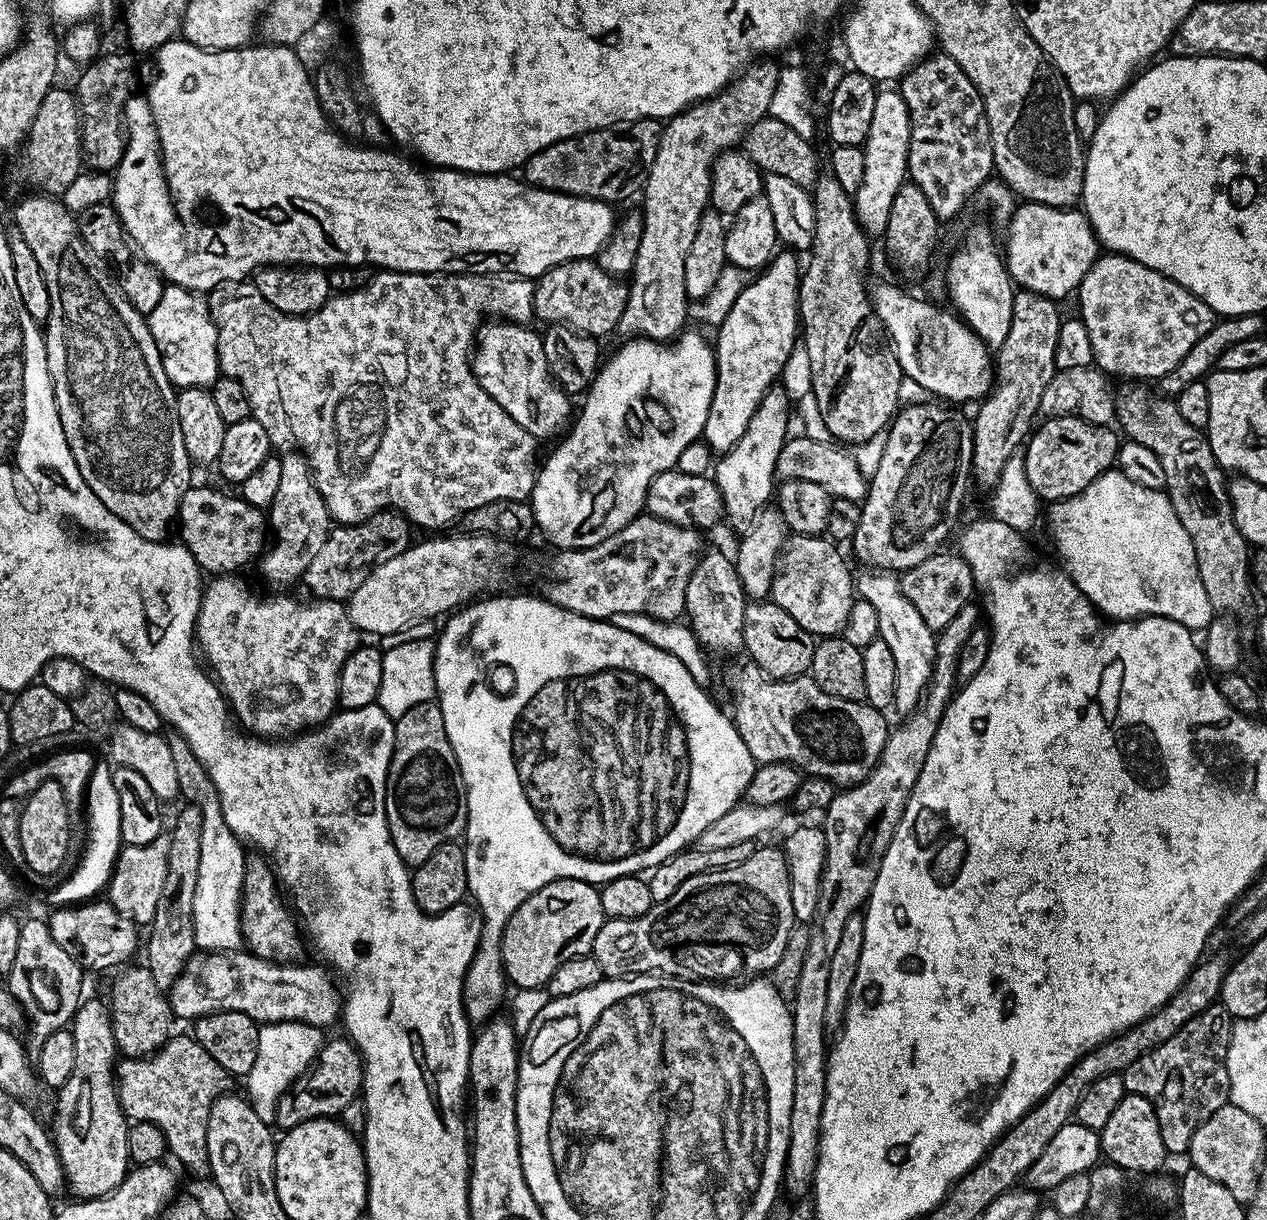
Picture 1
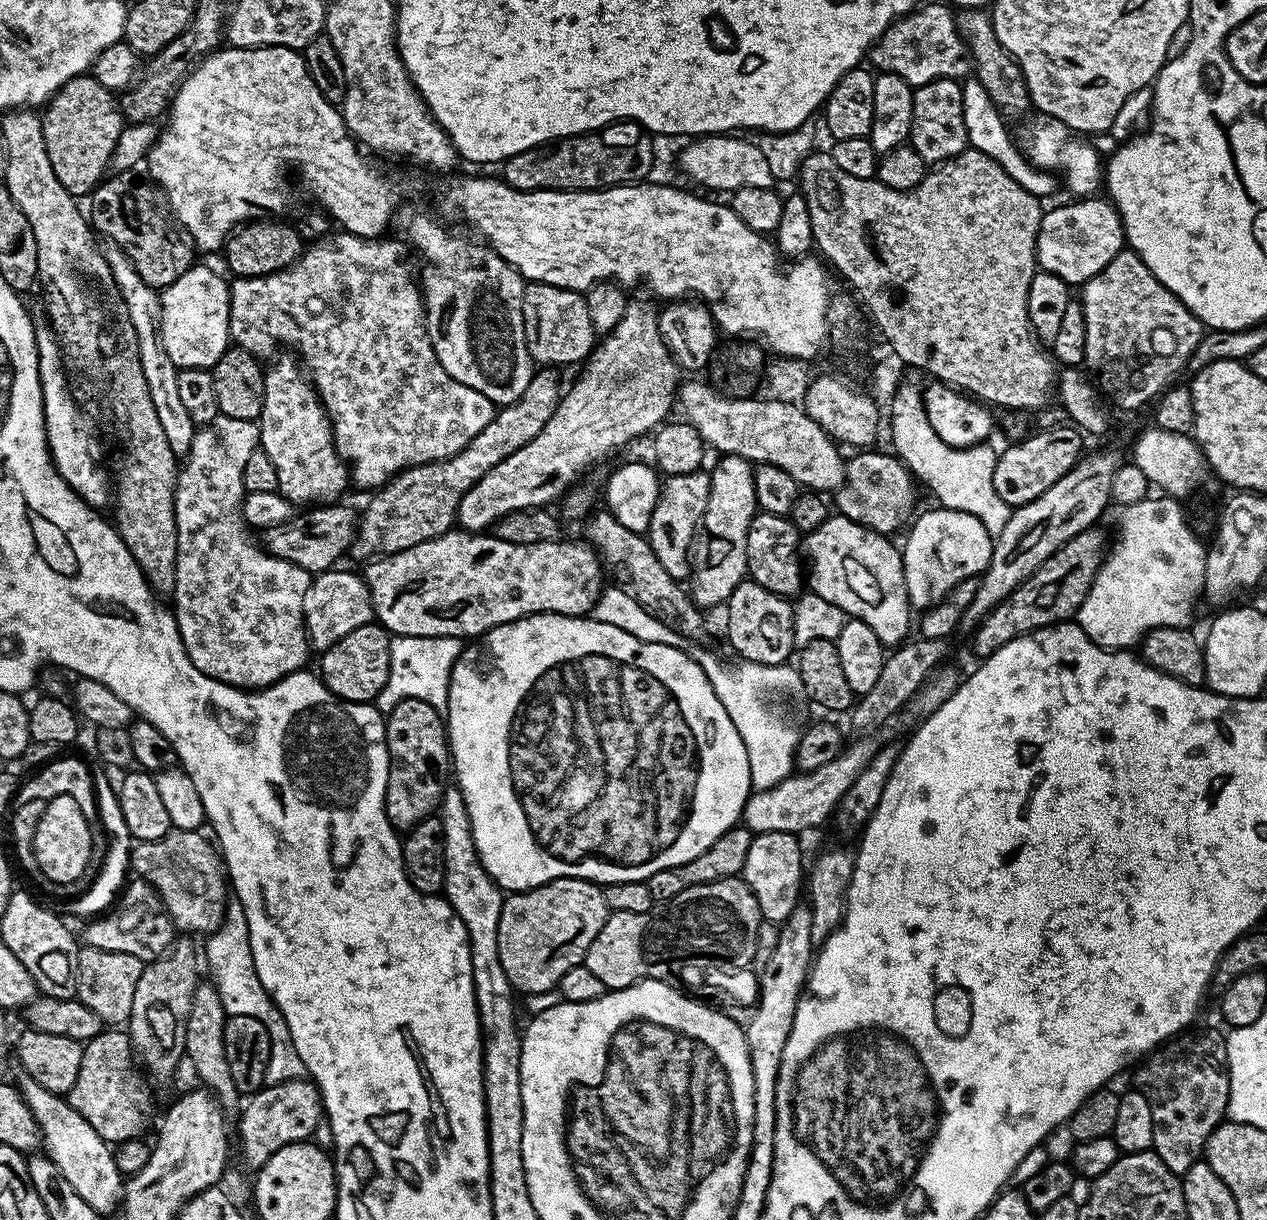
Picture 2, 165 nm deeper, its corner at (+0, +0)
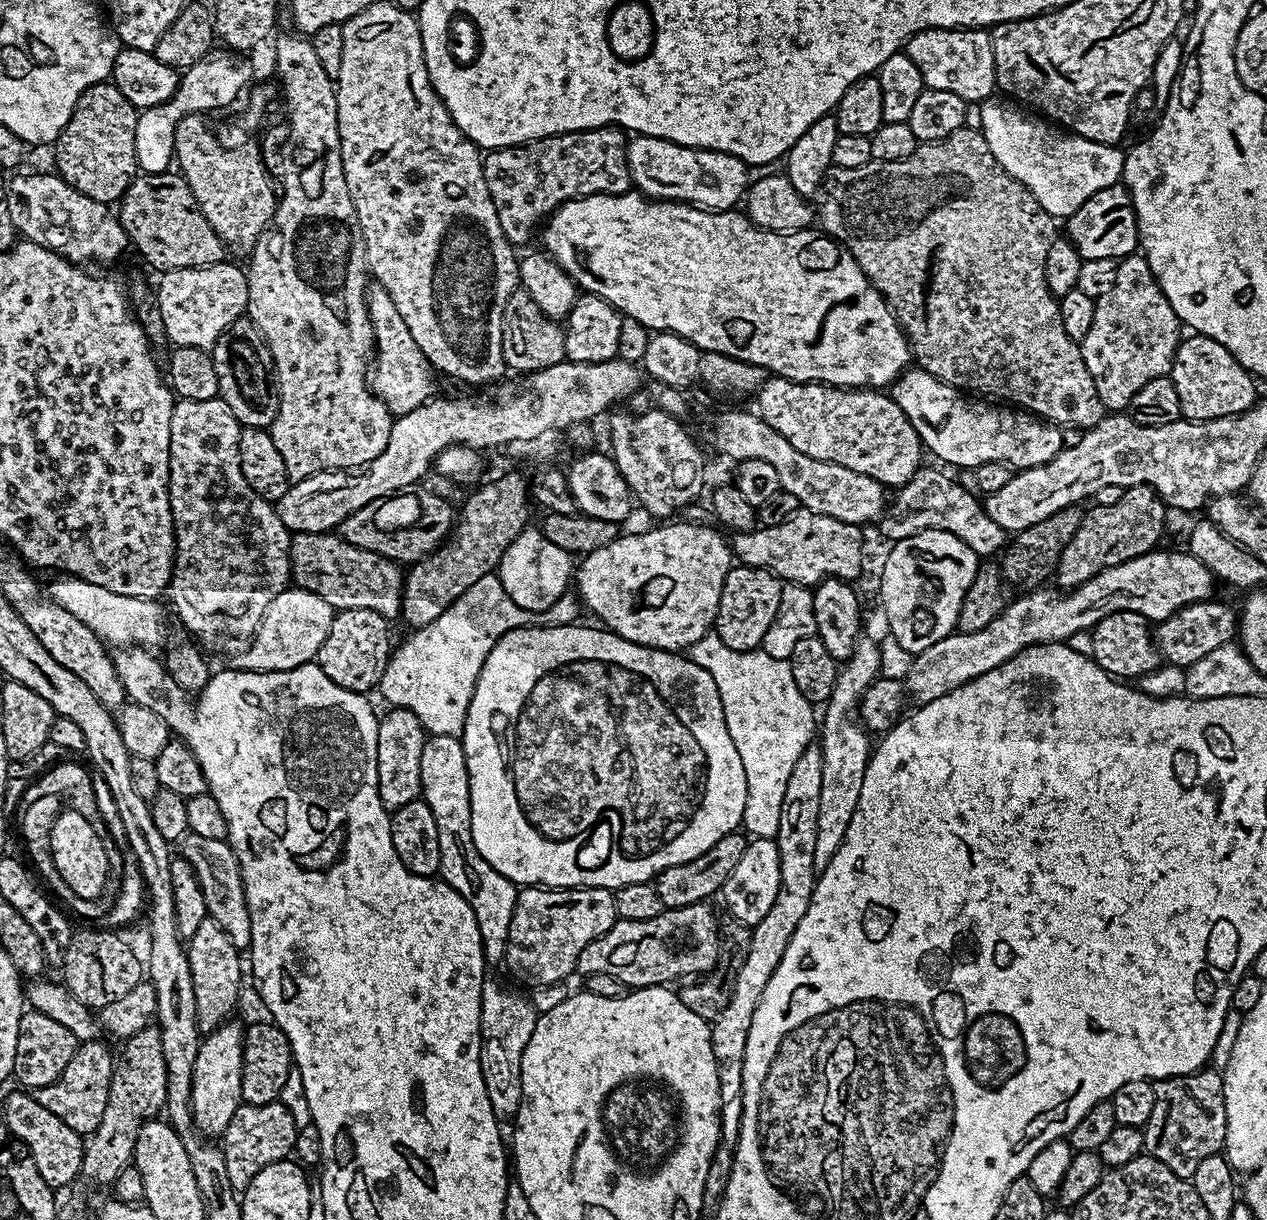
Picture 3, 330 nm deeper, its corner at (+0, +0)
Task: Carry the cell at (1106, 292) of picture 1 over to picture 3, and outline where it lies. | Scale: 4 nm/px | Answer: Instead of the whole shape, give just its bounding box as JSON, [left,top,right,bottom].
[1079,254,1182,410]

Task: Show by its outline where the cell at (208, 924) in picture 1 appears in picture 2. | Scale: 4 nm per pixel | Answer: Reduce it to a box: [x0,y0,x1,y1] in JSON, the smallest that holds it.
[202,903,305,1085]

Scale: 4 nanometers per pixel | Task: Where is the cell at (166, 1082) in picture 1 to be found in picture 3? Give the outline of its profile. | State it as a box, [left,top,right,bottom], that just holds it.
[35,1039,114,1134]

